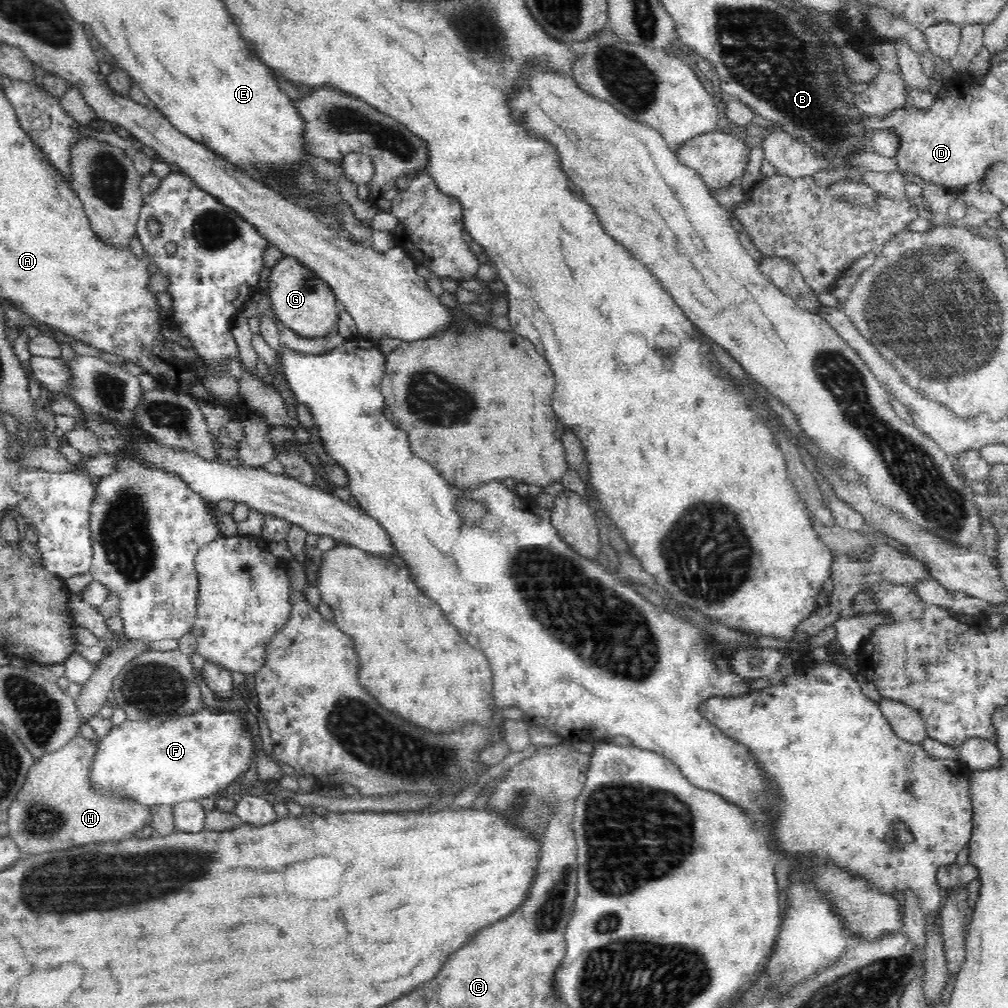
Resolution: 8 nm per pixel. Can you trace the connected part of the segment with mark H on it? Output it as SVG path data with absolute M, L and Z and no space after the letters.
M80 734L60 750L45 754L32 765L23 789L9 808L7 820L8 836L23 853L43 855L94 842L131 839L151 824L151 807L106 797L94 791L88 783L96 748L97 743Z

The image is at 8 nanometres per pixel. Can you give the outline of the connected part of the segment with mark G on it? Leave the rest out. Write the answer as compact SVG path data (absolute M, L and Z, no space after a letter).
M283 254L270 268L268 294L273 308L272 316L298 336L315 339L332 334L333 326L339 319L337 298L329 284L297 258Z

